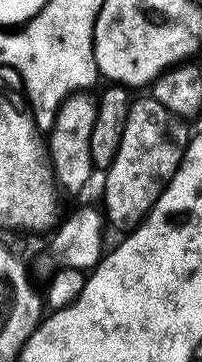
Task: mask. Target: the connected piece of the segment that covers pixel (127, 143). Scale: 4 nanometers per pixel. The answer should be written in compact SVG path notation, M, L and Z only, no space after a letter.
M152 98L134 99L129 106L127 122L123 130L123 142L119 142L119 154L104 173L105 204L103 212L108 223L117 228L132 230L144 222L155 206L159 194L171 182L175 170L181 165L182 145L173 141L169 133L171 114Z

